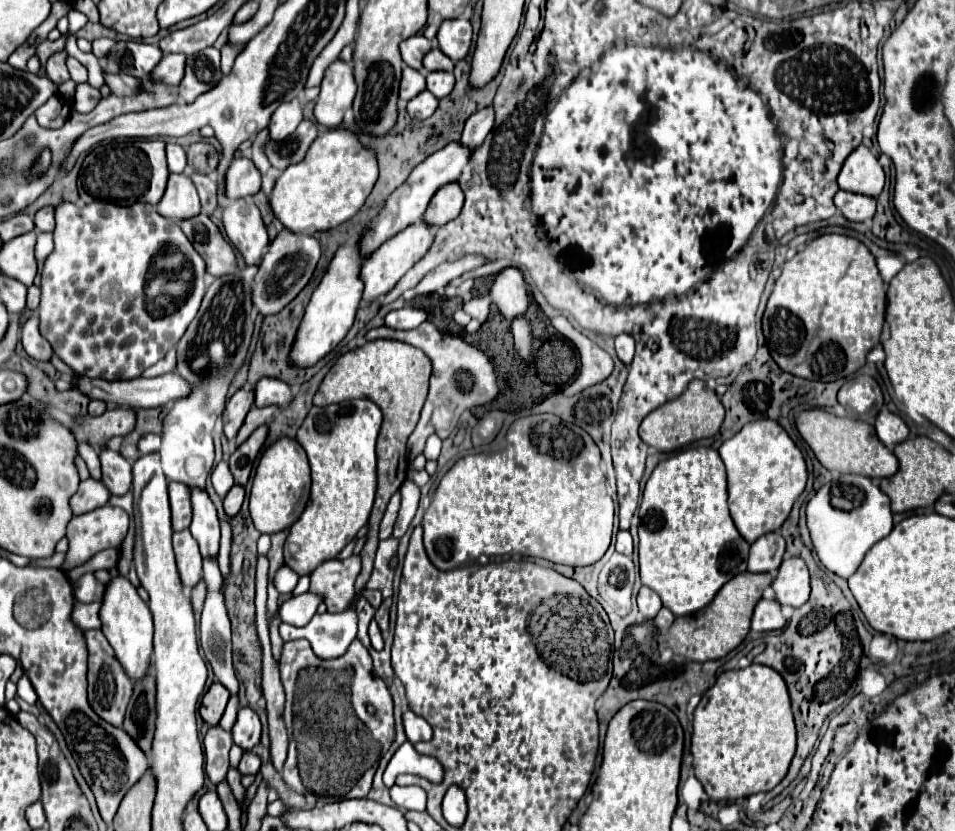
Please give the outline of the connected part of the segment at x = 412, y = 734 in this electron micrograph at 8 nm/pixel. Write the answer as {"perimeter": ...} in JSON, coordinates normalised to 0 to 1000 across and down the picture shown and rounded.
{"perimeter":[[[424,854],[424,859],[422,859],[422,871],[424,871],[426,890],[430,890],[432,895],[439,893],[439,890],[451,890],[451,886],[453,886],[453,878],[451,878],[451,874],[447,871],[447,866],[443,866],[441,862],[437,862],[437,859],[430,857],[430,854]]]}

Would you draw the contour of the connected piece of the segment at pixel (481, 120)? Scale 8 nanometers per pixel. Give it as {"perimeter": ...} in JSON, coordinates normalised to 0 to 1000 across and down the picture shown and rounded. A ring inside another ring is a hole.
{"perimeter":[[[506,130],[502,135],[497,135],[489,147],[487,147],[487,156],[481,171],[485,171],[485,176],[489,176],[493,183],[499,181],[506,168],[510,166],[510,161],[516,154],[516,132],[514,130]]]}

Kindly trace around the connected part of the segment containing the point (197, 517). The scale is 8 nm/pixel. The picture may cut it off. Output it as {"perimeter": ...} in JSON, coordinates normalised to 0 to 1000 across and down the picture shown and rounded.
{"perimeter":[[[200,587],[202,628],[198,633],[202,647],[210,657],[213,671],[227,671],[229,667],[229,623],[221,599],[208,587]]]}

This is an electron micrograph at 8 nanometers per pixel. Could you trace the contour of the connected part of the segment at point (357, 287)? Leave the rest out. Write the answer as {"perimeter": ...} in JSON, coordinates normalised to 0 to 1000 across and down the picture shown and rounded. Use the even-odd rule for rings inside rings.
{"perimeter":[[[357,296],[338,332],[336,342],[330,347],[326,363],[321,366],[319,380],[313,390],[307,419],[303,424],[303,438],[309,443],[326,443],[330,440],[340,426],[345,426],[365,400],[372,375],[378,361],[380,351],[380,339],[376,335],[376,323],[378,323],[378,310],[374,296]]]}

